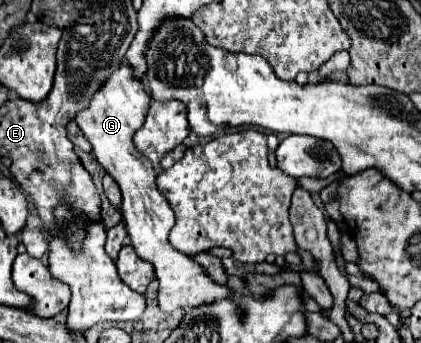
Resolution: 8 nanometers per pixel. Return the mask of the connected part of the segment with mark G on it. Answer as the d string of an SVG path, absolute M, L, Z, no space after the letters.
M124 61L120 69L116 69L116 73L112 73L112 77L108 77L108 81L92 95L88 109L82 109L74 121L82 129L84 137L90 141L92 153L96 155L98 163L120 185L120 191L122 191L120 211L122 211L132 247L144 261L150 261L156 269L156 279L160 283L160 289L158 289L160 309L166 313L174 309L188 311L196 305L210 303L218 297L228 297L230 291L226 289L226 285L218 285L212 279L208 279L202 267L194 263L192 257L176 251L168 243L168 231L174 225L174 213L168 201L162 197L162 193L156 187L156 171L136 151L132 143L134 133L144 123L148 105L150 105L150 97L144 89L144 83L132 77L132 69L128 69L128 63Z

